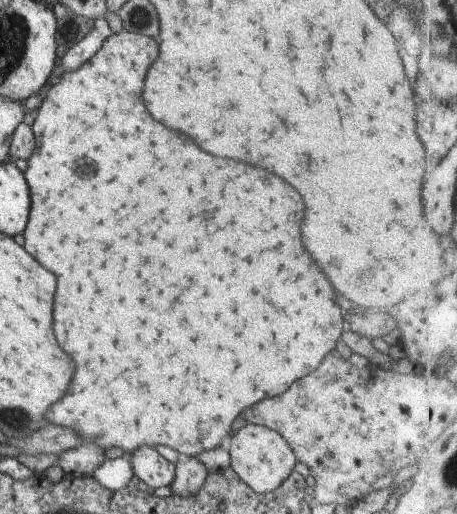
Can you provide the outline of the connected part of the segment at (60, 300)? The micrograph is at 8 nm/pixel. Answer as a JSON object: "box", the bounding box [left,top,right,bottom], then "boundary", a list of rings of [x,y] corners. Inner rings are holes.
{"box":[22,29,342,458],"boundary":[[[122,29],[110,33],[90,60],[83,62],[74,72],[64,74],[60,82],[48,86],[30,127],[36,150],[32,151],[23,172],[29,188],[30,210],[22,236],[24,250],[58,280],[52,312],[54,334],[58,346],[74,360],[76,366],[64,398],[52,404],[45,414],[48,424],[72,429],[84,442],[93,442],[104,450],[111,446],[121,448],[124,456],[139,446],[162,444],[175,450],[179,458],[195,457],[203,450],[225,445],[230,424],[244,408],[262,398],[282,394],[292,382],[312,372],[328,353],[333,352],[342,332],[342,314],[332,298],[334,290],[330,282],[324,274],[320,274],[320,268],[302,248],[298,228],[304,214],[304,202],[300,194],[282,178],[268,174],[264,168],[204,154],[192,138],[184,138],[184,134],[176,134],[150,118],[140,94],[144,74],[156,60],[156,54],[158,44],[152,38]]]}

